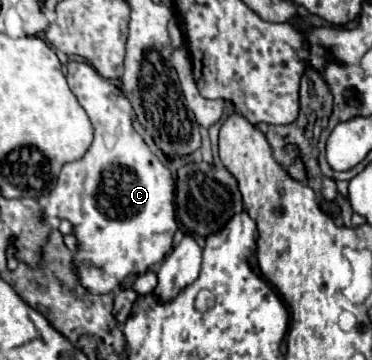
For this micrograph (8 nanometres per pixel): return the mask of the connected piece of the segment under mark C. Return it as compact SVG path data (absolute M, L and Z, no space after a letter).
M69 62L69 64L67 64L67 82L69 82L71 92L77 96L79 104L85 108L85 112L87 112L93 128L95 128L95 138L93 138L93 144L89 146L87 154L85 154L81 160L69 162L69 164L65 164L65 166L61 168L57 186L51 190L51 194L39 198L39 204L41 204L41 208L43 208L45 218L57 216L57 218L65 218L65 220L69 220L69 222L73 224L73 232L75 232L75 236L77 236L77 240L79 240L79 252L75 254L75 264L77 264L77 276L79 276L81 284L85 284L85 288L89 288L89 292L93 292L93 294L115 292L115 290L119 290L121 284L127 282L133 274L143 274L143 272L147 272L153 264L161 262L161 260L171 252L171 248L173 248L173 236L175 236L175 232L177 232L177 228L179 228L179 220L177 220L177 212L175 212L175 176L173 176L173 172L171 172L169 162L165 160L165 156L163 156L163 154L155 154L155 152L147 146L147 142L143 140L143 136L135 130L135 126L133 126L133 122L135 122L135 112L133 112L133 106L131 106L129 98L125 96L125 92L123 92L121 88L117 88L113 82L109 82L107 78L103 78L103 76L101 76L91 64L87 64L87 62Z

